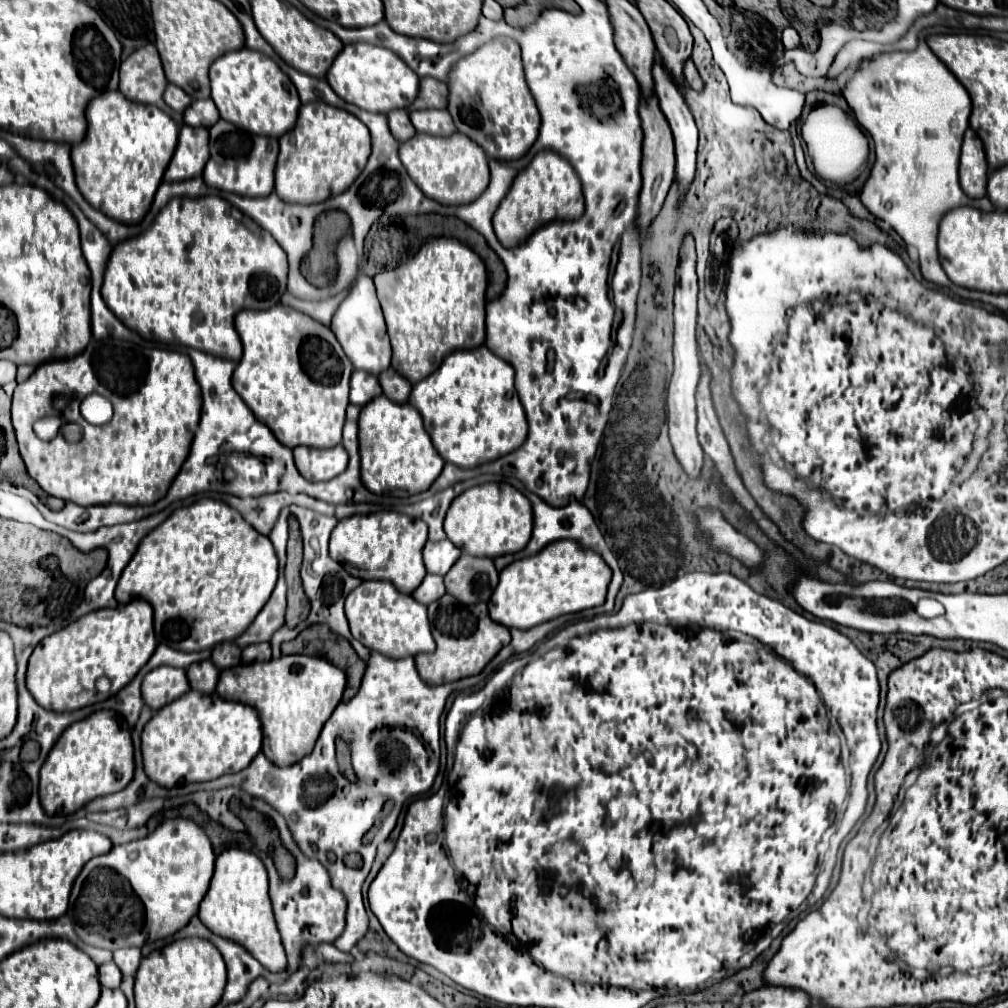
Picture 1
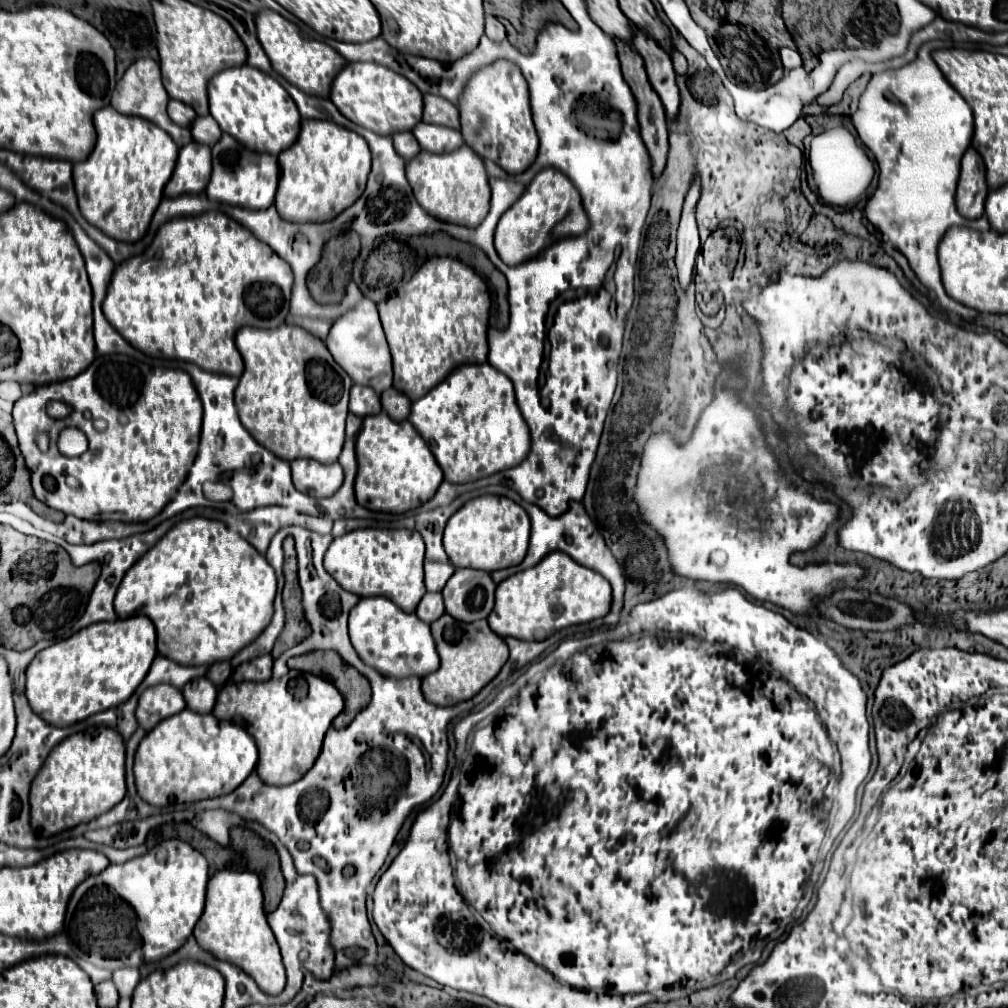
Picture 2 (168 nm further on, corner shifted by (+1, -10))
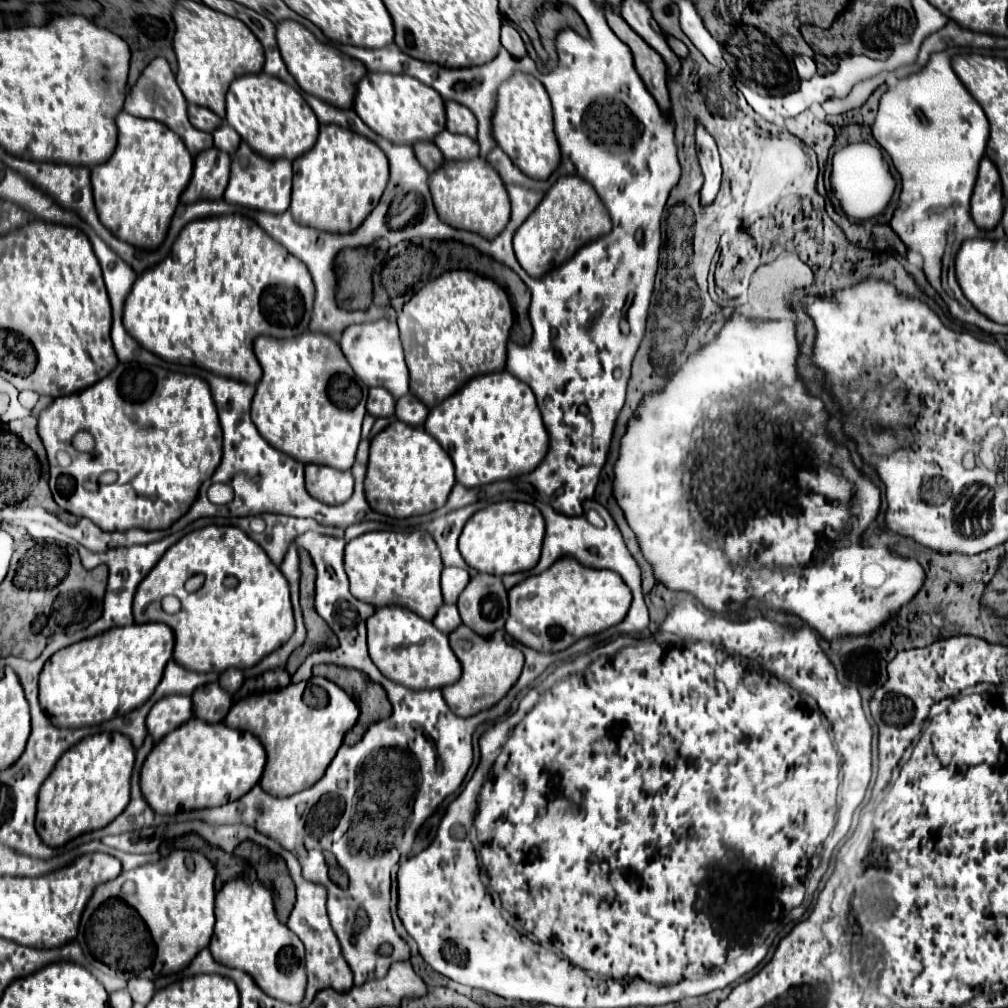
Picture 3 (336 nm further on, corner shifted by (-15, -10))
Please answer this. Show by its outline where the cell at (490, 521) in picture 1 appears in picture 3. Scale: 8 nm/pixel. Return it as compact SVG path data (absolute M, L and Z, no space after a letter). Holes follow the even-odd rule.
M500 501L476 511L476 515L468 519L460 535L460 553L472 569L502 577L506 573L532 569L540 559L542 539L544 517L534 505L520 501Z

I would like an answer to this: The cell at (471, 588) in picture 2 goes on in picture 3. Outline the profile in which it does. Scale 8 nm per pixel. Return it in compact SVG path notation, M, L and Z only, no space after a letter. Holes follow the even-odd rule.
M476 573L458 597L462 623L480 635L504 629L508 617L508 593L502 579L490 573Z

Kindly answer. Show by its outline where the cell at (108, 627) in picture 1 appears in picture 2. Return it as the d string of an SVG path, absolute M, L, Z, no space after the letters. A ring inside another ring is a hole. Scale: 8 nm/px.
M148 617L96 623L42 649L26 669L26 697L46 723L66 727L116 707L136 691L156 657L156 631Z

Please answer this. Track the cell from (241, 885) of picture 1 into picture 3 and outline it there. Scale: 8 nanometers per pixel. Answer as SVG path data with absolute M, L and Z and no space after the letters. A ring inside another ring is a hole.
M228 881L216 895L216 929L208 945L218 963L242 969L254 977L256 985L270 997L300 1003L306 989L304 945L300 939L276 919L270 889L262 881Z

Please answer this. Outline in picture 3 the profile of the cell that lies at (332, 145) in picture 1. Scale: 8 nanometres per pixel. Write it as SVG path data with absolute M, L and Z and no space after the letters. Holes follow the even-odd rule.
M322 125L316 145L294 159L290 213L300 225L332 233L354 231L376 207L388 183L384 151L364 135L338 125Z

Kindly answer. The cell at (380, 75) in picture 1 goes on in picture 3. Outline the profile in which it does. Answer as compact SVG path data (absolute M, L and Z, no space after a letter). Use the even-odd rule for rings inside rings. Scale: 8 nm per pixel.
M366 73L358 83L354 97L354 111L378 135L392 143L414 145L416 141L432 141L446 125L444 99L432 87L408 75L394 73Z

